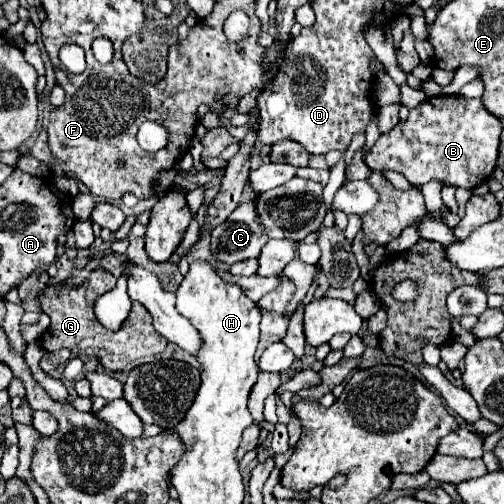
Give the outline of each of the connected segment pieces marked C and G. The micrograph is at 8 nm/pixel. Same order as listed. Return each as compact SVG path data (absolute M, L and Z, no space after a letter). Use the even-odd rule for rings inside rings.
M258 194L252 198L246 198L238 204L238 208L224 220L224 224L218 224L212 232L212 252L218 260L226 262L226 264L234 264L238 260L248 260L248 258L256 258L260 256L264 244L270 240L266 236L266 230L262 228L260 220L258 220L258 212L256 212L256 204L258 204Z
M96 268L92 276L78 288L58 290L56 286L48 286L46 290L42 290L38 300L40 300L42 310L50 316L50 328L42 336L40 344L50 352L68 348L74 358L76 356L98 358L100 364L110 372L122 372L122 368L132 360L164 352L168 346L168 340L160 336L158 332L154 332L150 312L146 312L146 308L142 308L142 304L138 302L132 302L132 310L118 330L108 330L98 322L94 314L94 302L98 296L112 290L114 286L116 286L114 274L110 274L104 268Z

